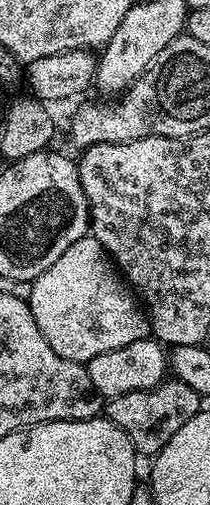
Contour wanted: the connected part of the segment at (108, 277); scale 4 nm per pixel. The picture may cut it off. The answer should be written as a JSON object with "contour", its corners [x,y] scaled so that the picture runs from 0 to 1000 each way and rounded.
{"contour":[[[410,467],[357,475],[357,483],[338,483],[338,491],[319,491],[319,499],[300,499],[300,507],[281,507],[281,515],[224,531],[224,539],[157,552],[133,574],[129,596],[167,626],[167,642],[186,642],[205,673],[224,673],[224,681],[243,681],[243,689],[262,689],[300,713],[419,721],[490,697],[529,697],[548,689],[643,681],[643,673],[714,667],[710,634],[657,584],[452,469]]]}

